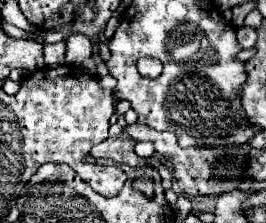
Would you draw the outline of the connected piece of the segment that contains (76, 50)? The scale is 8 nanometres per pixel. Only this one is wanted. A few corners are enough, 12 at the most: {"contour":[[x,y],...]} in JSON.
{"contour":[[84,34],[67,40],[65,64],[81,66],[91,58],[92,43]]}

